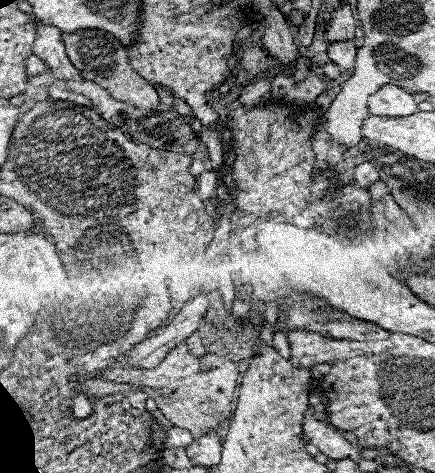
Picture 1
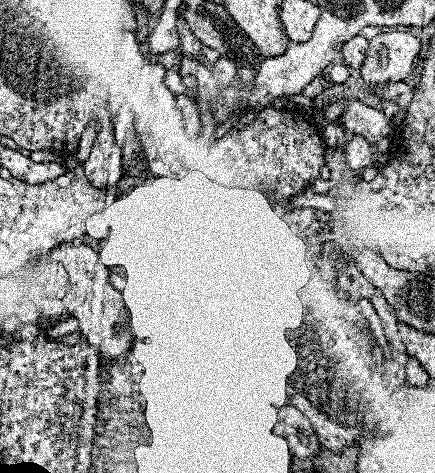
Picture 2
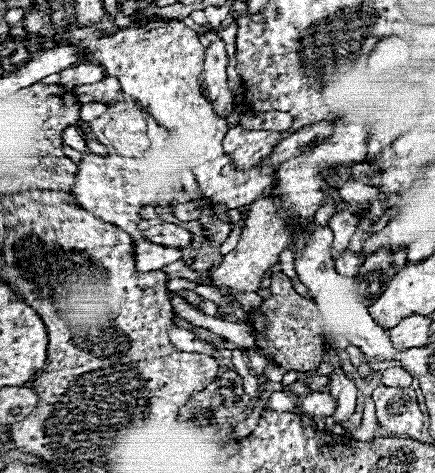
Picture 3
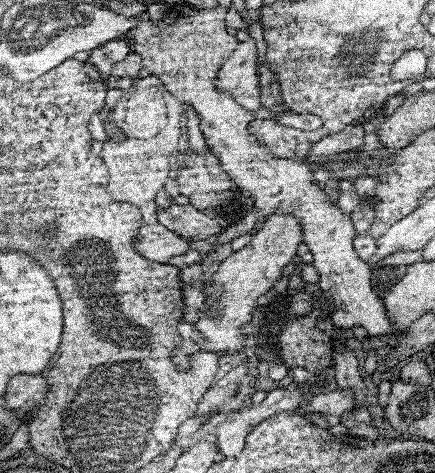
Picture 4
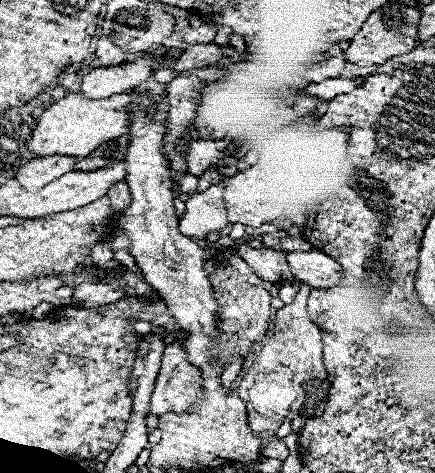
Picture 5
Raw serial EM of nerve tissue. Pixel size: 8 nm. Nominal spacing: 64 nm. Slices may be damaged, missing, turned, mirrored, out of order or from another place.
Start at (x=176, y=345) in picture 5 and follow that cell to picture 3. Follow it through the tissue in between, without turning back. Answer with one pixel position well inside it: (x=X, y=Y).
(x=214, y=82)

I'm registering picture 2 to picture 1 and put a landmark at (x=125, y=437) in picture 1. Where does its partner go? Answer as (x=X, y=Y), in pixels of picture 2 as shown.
(x=39, y=371)

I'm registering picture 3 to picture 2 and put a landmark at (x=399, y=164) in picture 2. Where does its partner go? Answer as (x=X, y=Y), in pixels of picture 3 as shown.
(x=319, y=451)

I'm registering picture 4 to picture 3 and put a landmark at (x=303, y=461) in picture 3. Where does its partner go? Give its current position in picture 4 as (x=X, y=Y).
(x=301, y=464)

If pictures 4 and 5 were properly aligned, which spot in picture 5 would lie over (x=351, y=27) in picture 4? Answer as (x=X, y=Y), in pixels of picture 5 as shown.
(x=48, y=400)

